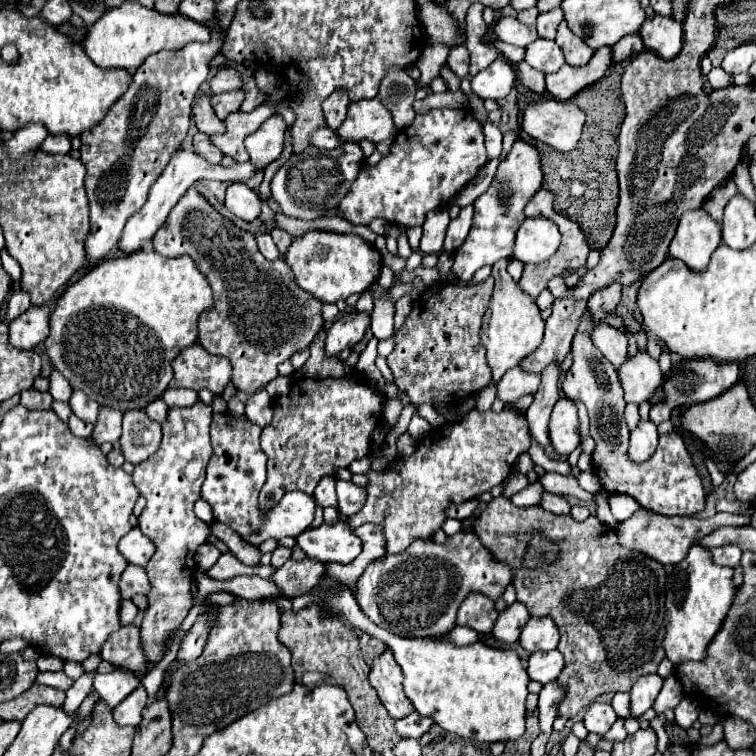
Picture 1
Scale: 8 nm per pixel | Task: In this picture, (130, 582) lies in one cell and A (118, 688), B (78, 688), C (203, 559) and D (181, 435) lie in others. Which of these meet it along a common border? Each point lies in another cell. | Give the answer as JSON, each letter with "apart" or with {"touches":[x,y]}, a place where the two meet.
{"A":"apart","B":"apart","C":"apart","D":{"touches":[148,580]}}

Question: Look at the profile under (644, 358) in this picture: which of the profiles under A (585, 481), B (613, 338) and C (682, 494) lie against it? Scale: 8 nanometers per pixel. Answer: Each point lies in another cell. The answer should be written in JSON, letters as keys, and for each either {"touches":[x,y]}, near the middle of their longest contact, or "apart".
{"A":"apart","B":{"touches":[623,360]},"C":{"touches":[621,385]}}

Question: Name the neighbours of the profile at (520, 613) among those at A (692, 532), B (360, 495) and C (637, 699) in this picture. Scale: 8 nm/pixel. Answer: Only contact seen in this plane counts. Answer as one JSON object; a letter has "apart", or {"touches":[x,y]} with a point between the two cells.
{"A":"apart","B":"apart","C":"apart"}

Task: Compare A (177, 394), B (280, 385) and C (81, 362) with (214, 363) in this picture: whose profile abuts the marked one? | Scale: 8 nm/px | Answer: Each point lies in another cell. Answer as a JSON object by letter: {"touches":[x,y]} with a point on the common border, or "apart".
{"A":{"touches":[184,387]},"B":"apart","C":{"touches":[175,358]}}

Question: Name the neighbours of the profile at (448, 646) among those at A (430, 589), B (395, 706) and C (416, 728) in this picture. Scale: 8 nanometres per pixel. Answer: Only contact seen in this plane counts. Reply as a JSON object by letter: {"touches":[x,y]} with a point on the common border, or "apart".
{"A":{"touches":[390,630]},"B":{"touches":[401,677]},"C":{"touches":[425,715]}}

